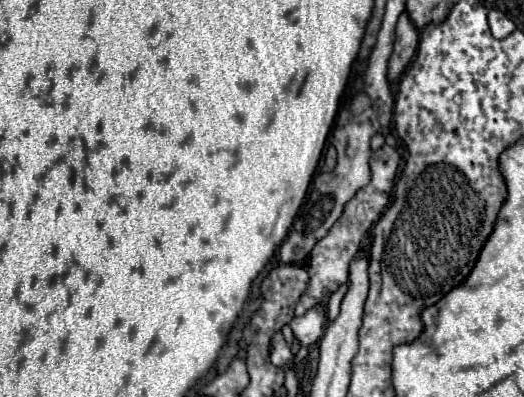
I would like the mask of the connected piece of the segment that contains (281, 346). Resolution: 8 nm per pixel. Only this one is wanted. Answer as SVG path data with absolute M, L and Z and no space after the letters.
M275 333L275 335L273 335L271 347L273 347L273 351L271 351L271 363L277 365L277 367L283 367L283 365L293 357L293 353L291 353L291 349L287 347L287 343L285 343L285 339L283 339L281 333Z

